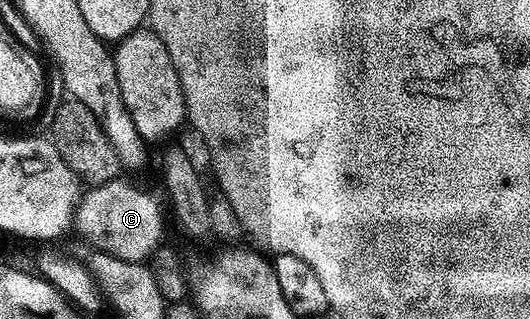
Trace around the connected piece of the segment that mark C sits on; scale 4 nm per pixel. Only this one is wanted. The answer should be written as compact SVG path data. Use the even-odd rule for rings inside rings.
M120 176L100 186L91 186L82 195L76 215L77 230L80 230L95 250L117 256L117 260L146 263L160 246L163 238L163 206L147 190L126 182Z

